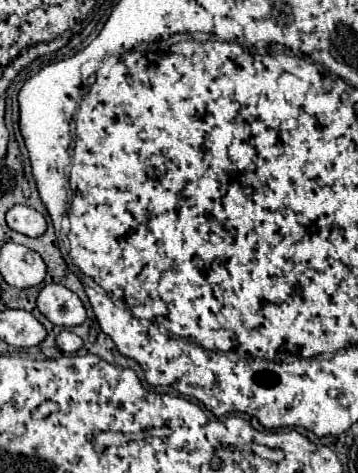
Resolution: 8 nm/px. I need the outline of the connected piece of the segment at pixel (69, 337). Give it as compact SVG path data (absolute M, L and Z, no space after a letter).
M66 329L56 337L56 343L58 343L58 347L60 347L62 351L66 351L66 353L76 353L76 351L82 347L82 339L80 339L76 333L66 331Z

